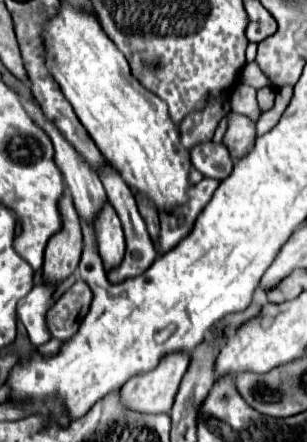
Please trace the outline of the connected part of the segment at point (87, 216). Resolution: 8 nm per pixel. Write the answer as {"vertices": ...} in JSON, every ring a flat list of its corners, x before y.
{"vertices":[[44,116,34,120,34,124,38,124,54,144,54,162,62,172,64,184,72,194,80,218,84,218,88,224,94,224,94,216,108,200,98,174,94,172,94,168,90,168,90,164,86,164,86,160,82,160,82,156,78,156,74,146,68,144,66,138,58,134,58,130,52,128,52,124]]}

